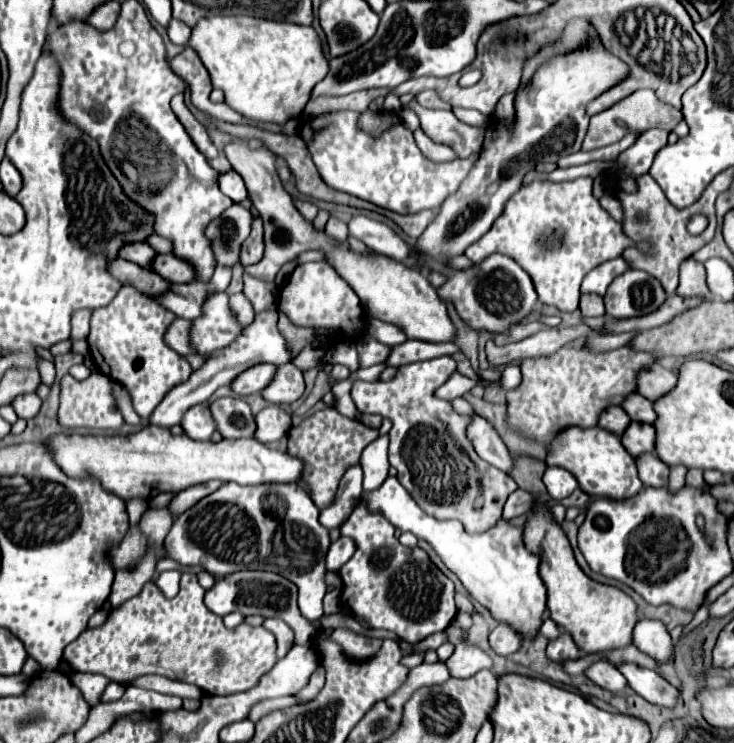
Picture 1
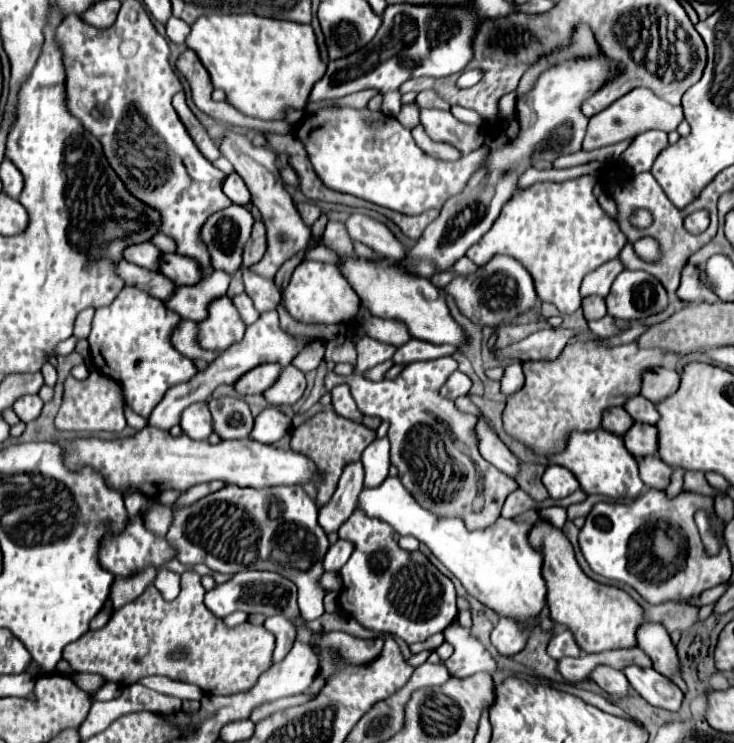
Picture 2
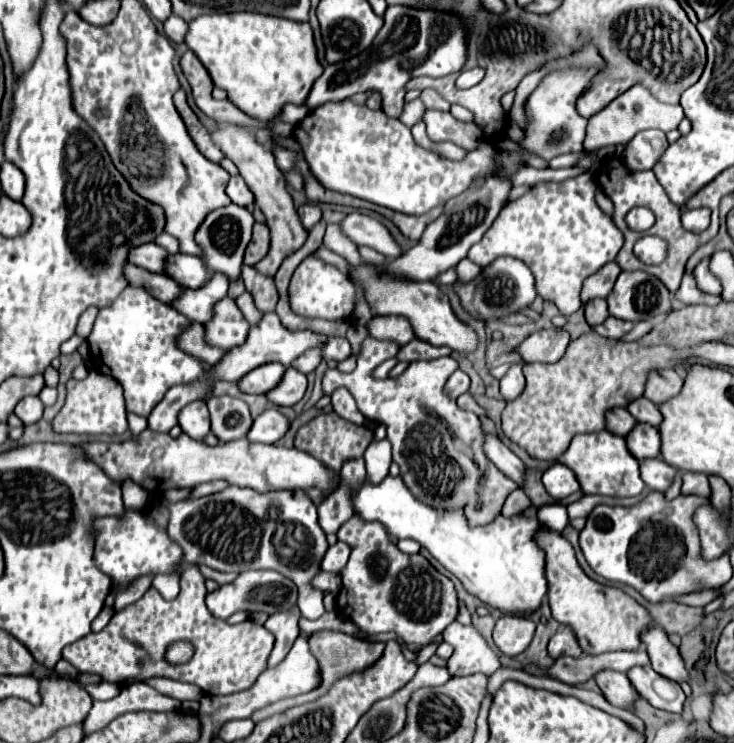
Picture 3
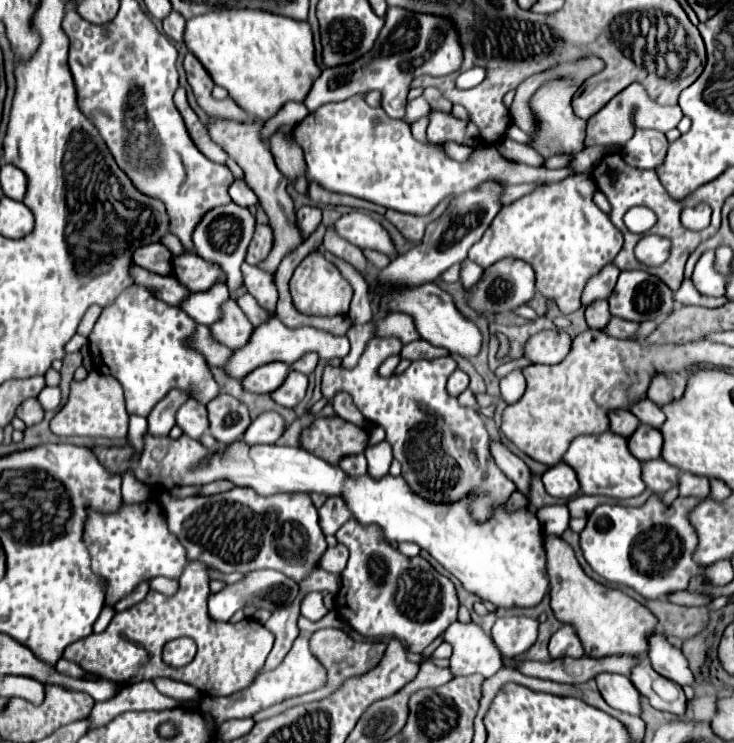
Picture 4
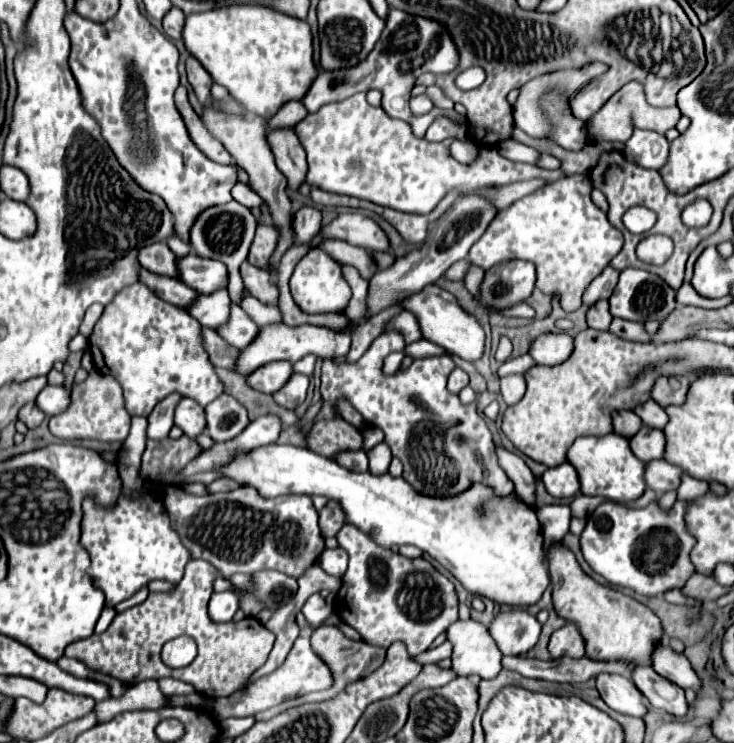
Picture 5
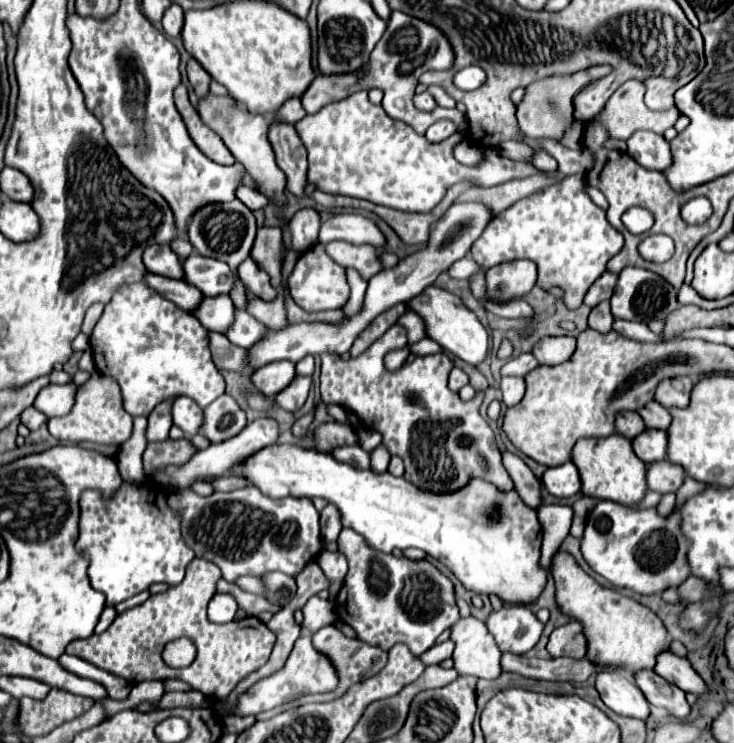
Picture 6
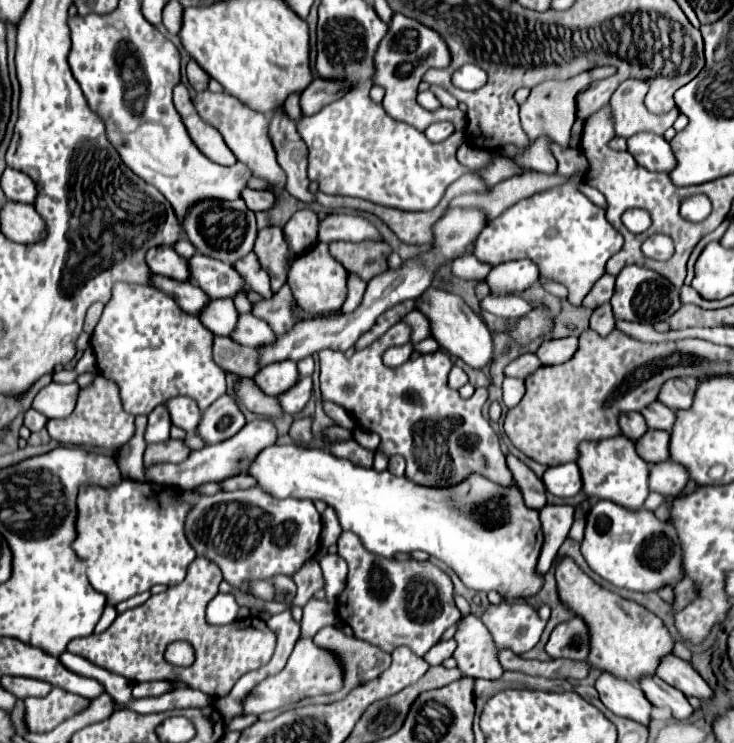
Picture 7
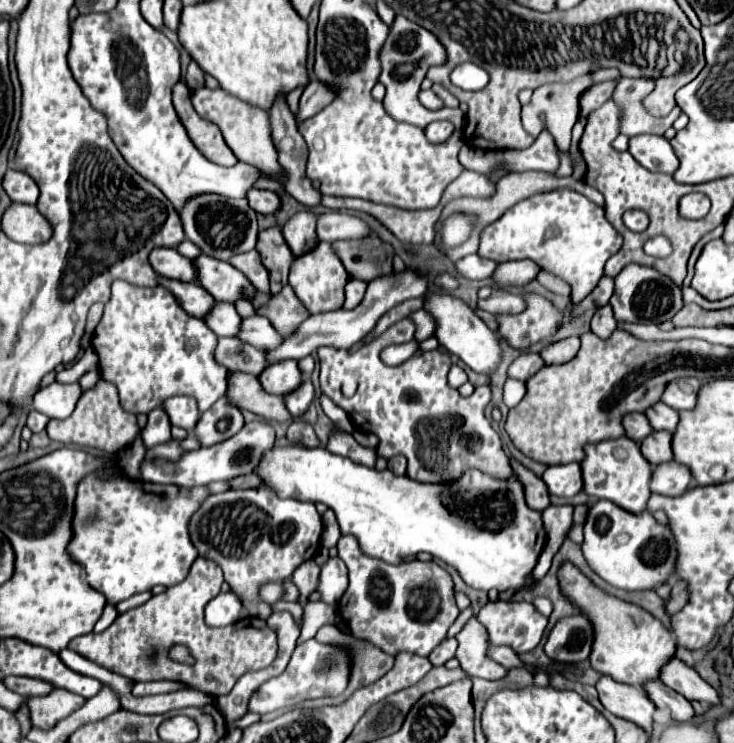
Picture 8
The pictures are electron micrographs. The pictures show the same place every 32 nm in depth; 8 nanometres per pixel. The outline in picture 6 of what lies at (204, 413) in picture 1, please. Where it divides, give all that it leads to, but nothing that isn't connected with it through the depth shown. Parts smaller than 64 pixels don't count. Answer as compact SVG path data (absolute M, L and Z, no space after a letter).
M180 396L172 402L172 418L174 418L174 424L186 432L186 436L198 434L202 426L202 410L188 396Z

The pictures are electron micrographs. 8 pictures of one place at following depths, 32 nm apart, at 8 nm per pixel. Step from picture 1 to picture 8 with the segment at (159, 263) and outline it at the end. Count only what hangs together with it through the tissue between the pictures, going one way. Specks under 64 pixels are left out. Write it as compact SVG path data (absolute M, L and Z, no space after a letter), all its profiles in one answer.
M204 254L198 256L194 264L198 268L200 286L204 286L218 302L236 304L242 298L250 302L254 300L256 288L240 270L232 268L232 264Z

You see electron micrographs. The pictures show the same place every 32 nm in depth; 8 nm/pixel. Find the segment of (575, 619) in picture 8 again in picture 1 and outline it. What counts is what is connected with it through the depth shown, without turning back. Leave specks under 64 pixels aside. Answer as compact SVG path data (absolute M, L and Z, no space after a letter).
M560 632L560 636L556 640L550 640L546 654L554 662L562 662L566 658L572 658L572 660L580 658L580 650L578 650L578 646L574 644L574 640L568 632Z

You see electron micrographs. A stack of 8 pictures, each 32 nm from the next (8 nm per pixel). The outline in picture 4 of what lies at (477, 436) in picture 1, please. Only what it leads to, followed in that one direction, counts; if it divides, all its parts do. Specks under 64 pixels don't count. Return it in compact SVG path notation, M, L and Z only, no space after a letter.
M492 442L490 450L498 468L516 484L516 490L522 492L526 498L530 498L530 482L532 482L530 468L500 442Z

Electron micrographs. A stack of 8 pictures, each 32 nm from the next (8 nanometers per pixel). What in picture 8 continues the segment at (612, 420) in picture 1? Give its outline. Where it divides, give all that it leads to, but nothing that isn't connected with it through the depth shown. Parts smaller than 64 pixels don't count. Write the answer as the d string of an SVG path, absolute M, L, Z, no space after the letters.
M632 412L632 414L624 416L622 424L626 428L626 436L638 444L644 440L644 436L652 434L652 426L648 424L648 418L640 412Z

